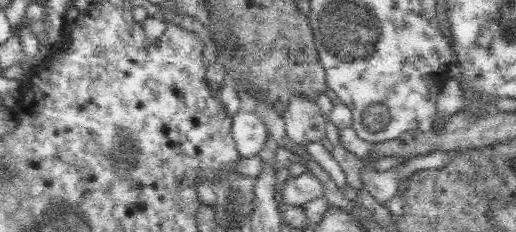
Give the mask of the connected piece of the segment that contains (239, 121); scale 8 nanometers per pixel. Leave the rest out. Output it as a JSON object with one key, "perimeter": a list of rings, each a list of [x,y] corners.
{"perimeter":[[[246,102],[241,105],[238,112],[233,114],[231,137],[235,142],[239,157],[247,160],[255,157],[265,144],[266,125]]]}

